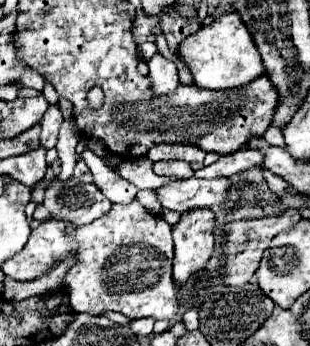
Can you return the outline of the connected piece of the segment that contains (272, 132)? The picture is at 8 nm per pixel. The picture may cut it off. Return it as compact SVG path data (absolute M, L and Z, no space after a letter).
M269 125L269 127L267 127L267 131L265 131L263 139L265 139L269 145L283 147L283 133L281 133L281 129L277 129L277 127L273 127L273 125Z

